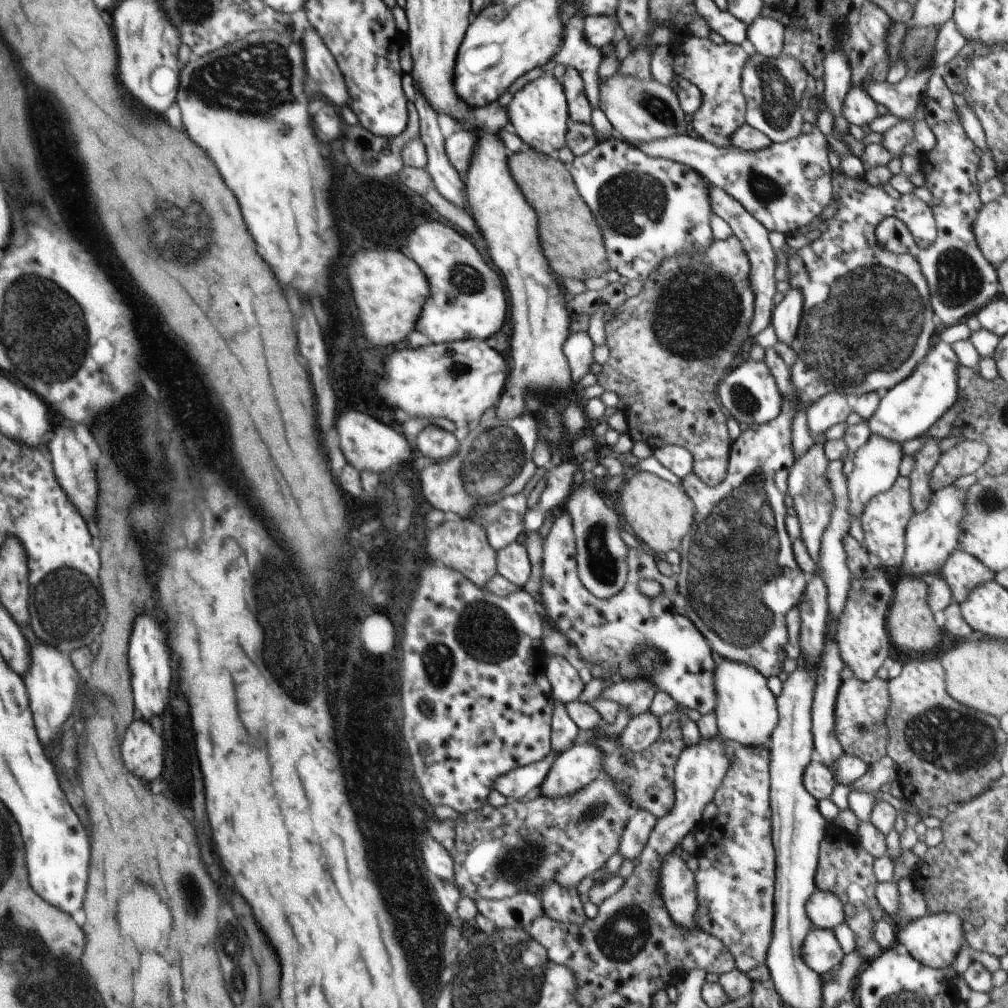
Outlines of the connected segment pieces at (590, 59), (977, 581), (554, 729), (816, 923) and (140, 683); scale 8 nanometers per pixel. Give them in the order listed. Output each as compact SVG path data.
M577 11L568 22L563 23L565 31L563 42L552 57L558 64L575 68L580 73L586 96L596 109L599 106L599 64L603 57L601 49L586 44L584 38L586 17L582 12Z
M959 547L952 550L944 566L939 569L939 575L948 584L954 602L958 604L964 602L970 590L976 586L995 581L995 573L992 570Z
M563 703L554 704L551 732L551 751L558 754L570 748L580 734L578 726L570 719Z
M816 890L804 904L814 929L834 929L844 923L844 910L836 894Z
M144 614L134 621L128 650L127 661L132 676L133 704L140 712L142 720L148 721L154 716L160 716L168 706L168 694L172 682L172 666L170 666L170 652L166 646L166 634L154 616Z

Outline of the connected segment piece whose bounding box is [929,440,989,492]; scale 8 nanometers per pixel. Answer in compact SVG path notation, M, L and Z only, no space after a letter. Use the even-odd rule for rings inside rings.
M963 440L948 451L941 454L932 474L930 489L938 491L946 486L954 485L960 477L981 473L984 462L988 459L989 448L983 441Z

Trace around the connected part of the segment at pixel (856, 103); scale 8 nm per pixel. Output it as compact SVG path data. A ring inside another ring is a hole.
M852 87L843 103L842 114L849 124L863 129L878 116L877 103L866 93L865 88Z

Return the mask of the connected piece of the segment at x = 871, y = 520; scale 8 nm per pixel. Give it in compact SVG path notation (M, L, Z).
M898 476L893 486L884 493L876 494L860 516L867 552L881 570L898 568L905 556L905 533L908 520L915 514L911 504L909 478Z

